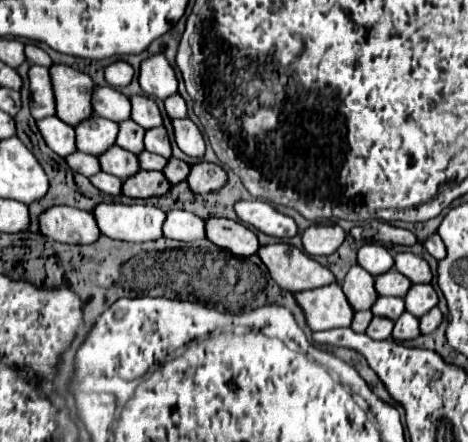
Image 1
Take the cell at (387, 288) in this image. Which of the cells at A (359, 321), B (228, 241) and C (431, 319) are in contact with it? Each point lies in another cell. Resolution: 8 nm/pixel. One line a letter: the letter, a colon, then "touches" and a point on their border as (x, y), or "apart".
A: apart
B: apart
C: apart

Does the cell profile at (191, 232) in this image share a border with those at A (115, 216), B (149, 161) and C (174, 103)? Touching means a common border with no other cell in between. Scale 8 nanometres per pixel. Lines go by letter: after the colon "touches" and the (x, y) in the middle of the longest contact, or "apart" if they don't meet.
A: touches (163, 224)
B: apart
C: apart

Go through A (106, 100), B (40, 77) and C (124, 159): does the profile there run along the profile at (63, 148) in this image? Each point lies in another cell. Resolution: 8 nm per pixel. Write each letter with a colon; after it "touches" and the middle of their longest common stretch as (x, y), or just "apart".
A: apart
B: touches (46, 117)
C: apart

